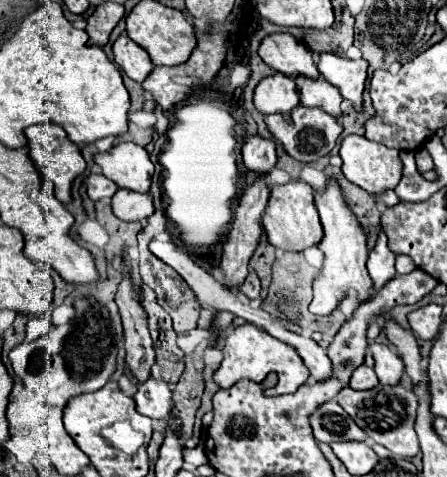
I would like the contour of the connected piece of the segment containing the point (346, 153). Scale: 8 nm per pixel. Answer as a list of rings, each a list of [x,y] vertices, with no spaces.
[[[346,136],[340,144],[340,158],[342,158],[342,174],[358,184],[360,188],[364,188],[366,192],[370,194],[378,194],[382,190],[388,190],[388,188],[396,188],[396,184],[400,182],[402,178],[402,160],[398,156],[396,150],[392,148],[386,148],[384,144],[378,144],[378,142],[372,142],[364,136]]]

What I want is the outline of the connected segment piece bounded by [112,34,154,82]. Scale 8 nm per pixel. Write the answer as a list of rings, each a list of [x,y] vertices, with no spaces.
[[[120,34],[114,42],[114,62],[136,82],[144,82],[144,78],[152,72],[154,64],[150,62],[148,52],[132,42],[126,34]]]

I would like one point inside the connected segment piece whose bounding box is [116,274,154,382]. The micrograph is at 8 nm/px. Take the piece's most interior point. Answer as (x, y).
(139, 353)

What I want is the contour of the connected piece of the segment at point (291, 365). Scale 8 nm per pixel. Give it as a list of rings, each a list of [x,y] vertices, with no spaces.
[[[244,324],[244,326],[234,328],[232,334],[226,336],[222,352],[224,352],[224,360],[222,360],[220,368],[214,372],[214,382],[220,388],[230,388],[232,384],[236,384],[242,378],[260,384],[266,378],[266,374],[276,372],[278,374],[276,386],[268,388],[264,394],[266,396],[278,396],[278,394],[296,392],[310,376],[310,372],[304,366],[304,362],[302,362],[300,354],[296,352],[296,348],[292,348],[290,344],[270,336],[266,330],[262,330],[262,328],[254,326],[254,324]]]

